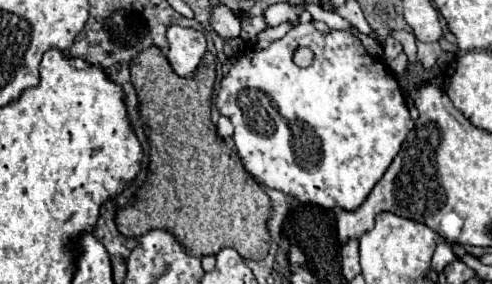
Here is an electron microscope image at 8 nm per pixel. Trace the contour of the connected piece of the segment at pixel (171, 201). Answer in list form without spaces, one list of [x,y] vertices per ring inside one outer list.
[[[151,46],[147,50],[143,50],[133,62],[131,62],[131,80],[133,80],[133,86],[137,90],[137,96],[139,96],[139,102],[141,102],[141,120],[145,122],[145,128],[147,128],[147,136],[151,138],[151,170],[149,170],[149,176],[147,176],[147,182],[145,186],[141,188],[139,196],[129,202],[125,208],[121,208],[117,212],[117,228],[123,236],[131,236],[131,238],[139,238],[143,234],[147,234],[149,230],[169,230],[171,234],[175,234],[175,238],[183,244],[183,248],[193,254],[193,256],[209,256],[209,254],[217,254],[219,250],[223,248],[235,248],[245,260],[263,260],[269,252],[269,228],[267,228],[267,220],[271,218],[271,200],[269,196],[263,192],[263,188],[255,182],[255,178],[243,168],[243,162],[239,160],[237,152],[233,146],[229,146],[225,140],[221,140],[217,136],[217,127],[211,122],[211,96],[213,96],[213,86],[215,86],[215,56],[213,54],[205,54],[203,62],[201,62],[201,68],[199,72],[187,80],[187,78],[179,78],[177,74],[173,74],[173,68],[169,66],[169,60],[165,58],[165,54],[161,52],[161,48],[157,46]]]

